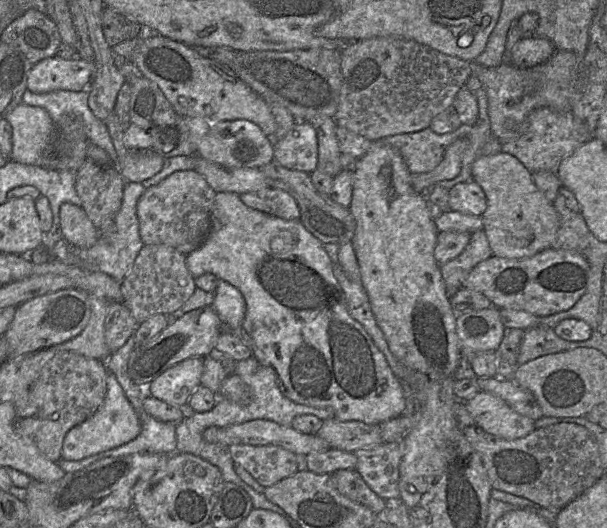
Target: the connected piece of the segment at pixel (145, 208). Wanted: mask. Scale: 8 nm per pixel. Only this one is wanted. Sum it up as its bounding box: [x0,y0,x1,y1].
[137,170,216,255]

